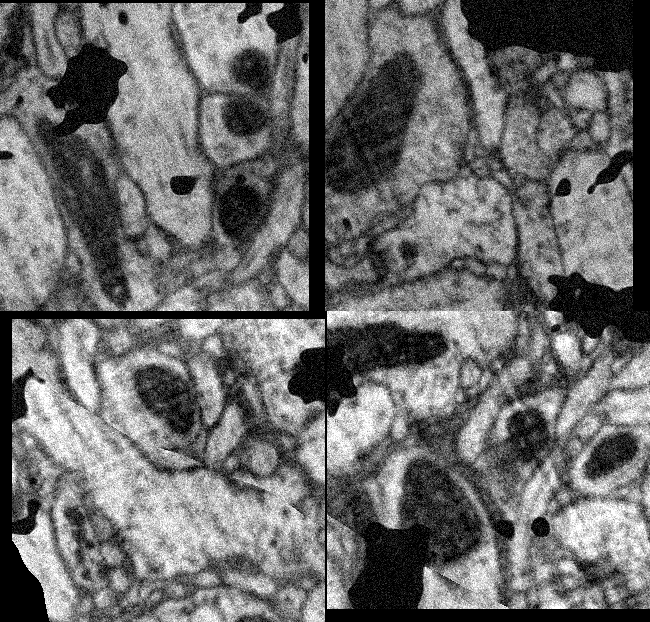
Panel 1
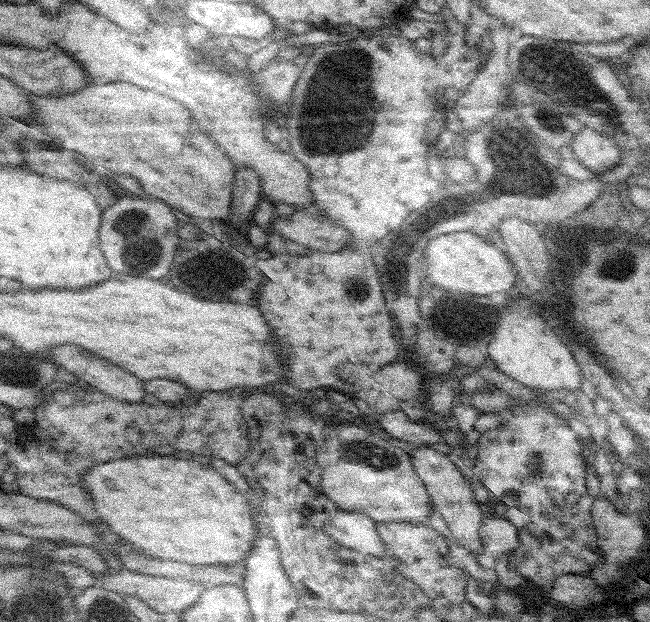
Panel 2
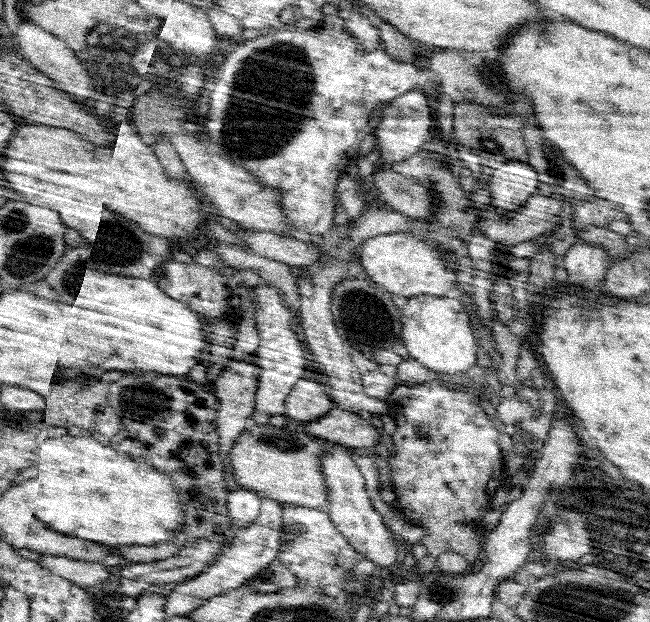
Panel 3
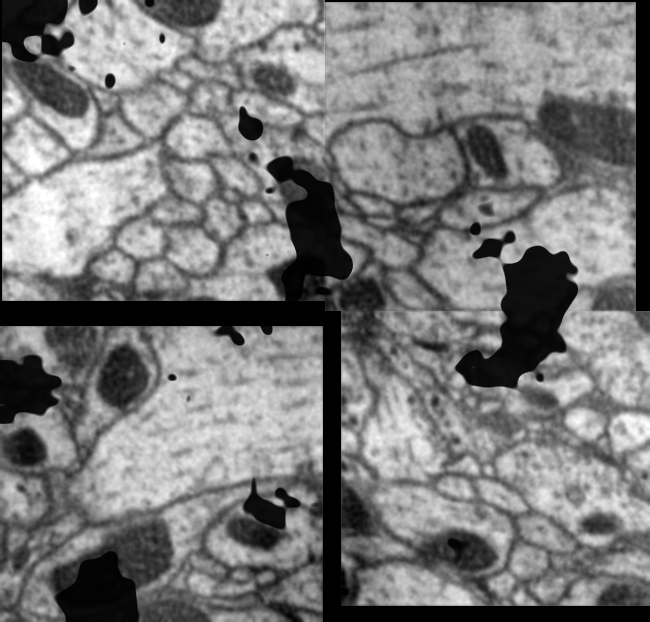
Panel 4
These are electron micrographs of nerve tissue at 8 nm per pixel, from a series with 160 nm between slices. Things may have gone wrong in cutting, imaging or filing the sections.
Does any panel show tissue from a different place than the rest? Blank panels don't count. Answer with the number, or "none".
4

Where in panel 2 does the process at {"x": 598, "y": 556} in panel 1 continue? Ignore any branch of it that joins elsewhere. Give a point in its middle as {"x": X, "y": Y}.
{"x": 594, "y": 149}

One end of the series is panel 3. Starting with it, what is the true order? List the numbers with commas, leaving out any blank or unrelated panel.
3, 2, 1

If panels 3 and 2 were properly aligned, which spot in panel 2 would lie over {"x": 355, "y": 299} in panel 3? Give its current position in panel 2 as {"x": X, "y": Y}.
{"x": 434, "y": 291}

